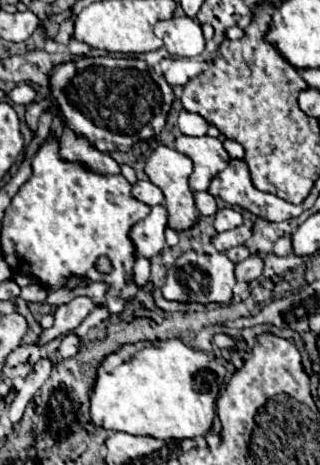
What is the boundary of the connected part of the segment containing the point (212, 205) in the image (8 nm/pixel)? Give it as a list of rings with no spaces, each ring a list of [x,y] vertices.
[[[195,193],[195,205],[201,215],[215,215],[217,213],[217,203],[211,193]]]

